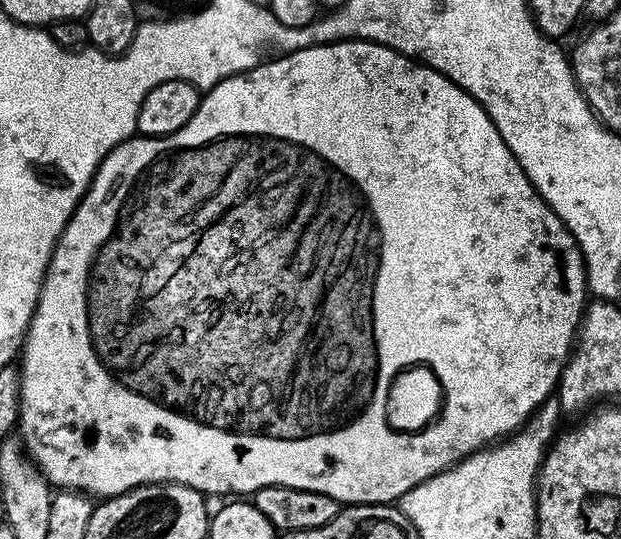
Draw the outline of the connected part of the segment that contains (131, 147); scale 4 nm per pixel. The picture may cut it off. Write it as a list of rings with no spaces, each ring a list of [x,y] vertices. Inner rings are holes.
[[[354,39],[354,40],[351,40],[351,41],[345,41],[345,42],[343,42],[343,43],[322,43],[322,44],[319,44],[319,45],[317,45],[317,46],[315,46],[315,47],[307,47],[307,48],[306,48],[306,49],[302,49],[302,50],[301,50],[301,51],[290,51],[290,52],[287,52],[287,53],[284,53],[284,54],[281,54],[281,55],[280,55],[280,56],[279,56],[279,57],[272,57],[272,58],[269,58],[269,59],[268,59],[268,60],[267,60],[267,61],[264,61],[264,62],[261,62],[261,63],[260,63],[260,64],[259,64],[259,65],[257,65],[257,66],[255,66],[255,67],[253,67],[253,68],[252,68],[252,70],[251,70],[251,71],[246,71],[246,72],[244,72],[244,74],[243,74],[243,75],[231,75],[231,76],[230,76],[230,77],[226,77],[226,78],[225,78],[225,79],[223,79],[223,80],[222,80],[222,81],[221,81],[221,83],[219,83],[219,84],[218,84],[218,85],[214,85],[214,86],[213,86],[213,87],[211,87],[211,88],[210,88],[210,90],[208,90],[208,91],[205,91],[205,92],[203,92],[203,95],[202,95],[202,98],[201,98],[201,101],[200,101],[200,104],[199,104],[199,105],[198,105],[198,109],[197,109],[197,110],[196,110],[196,112],[195,112],[195,113],[194,113],[194,117],[190,117],[190,121],[186,121],[186,125],[182,125],[182,129],[178,129],[178,130],[177,130],[177,131],[175,131],[175,132],[174,132],[174,133],[170,133],[170,134],[169,134],[169,135],[145,135],[145,136],[143,136],[143,137],[133,137],[133,138],[130,138],[130,139],[127,139],[127,140],[126,140],[126,142],[124,142],[124,143],[119,143],[119,145],[117,145],[117,146],[116,146],[116,148],[115,148],[115,149],[113,149],[113,151],[111,151],[111,152],[110,152],[110,154],[109,154],[109,155],[108,155],[108,156],[106,156],[106,158],[105,158],[105,159],[103,159],[103,161],[101,161],[101,162],[100,162],[100,168],[98,168],[98,169],[97,169],[97,170],[96,170],[96,175],[95,175],[95,176],[94,176],[94,178],[93,178],[93,179],[92,179],[92,183],[91,183],[91,184],[90,184],[90,185],[89,185],[89,187],[88,187],[88,192],[87,192],[87,193],[85,193],[85,194],[84,194],[84,196],[83,196],[83,197],[82,197],[82,198],[80,198],[80,204],[79,204],[79,205],[77,205],[77,206],[76,206],[76,211],[75,211],[75,212],[74,212],[74,213],[73,213],[73,214],[72,214],[72,216],[71,216],[71,217],[70,217],[70,221],[69,221],[69,222],[68,222],[68,224],[67,224],[67,225],[66,225],[66,229],[65,229],[65,230],[64,230],[64,231],[63,231],[63,233],[61,233],[61,235],[60,235],[60,240],[58,240],[58,241],[57,241],[57,242],[56,242],[56,247],[55,247],[55,248],[54,248],[54,250],[52,250],[52,259],[51,259],[51,260],[50,260],[50,261],[49,261],[49,263],[48,263],[48,271],[47,271],[47,273],[45,273],[45,274],[44,274],[44,283],[43,283],[43,284],[42,284],[42,286],[41,286],[41,287],[40,287],[40,296],[39,296],[39,297],[38,297],[38,301],[37,301],[37,302],[36,302],[36,311],[35,311],[35,313],[34,313],[34,314],[33,314],[33,315],[32,315],[32,320],[31,320],[31,321],[30,321],[30,322],[29,322],[29,323],[28,323],[28,330],[27,330],[27,332],[26,332],[26,334],[25,334],[25,336],[24,336],[24,338],[23,338],[23,340],[22,340],[22,354],[21,354],[21,355],[20,355],[20,356],[19,356],[19,359],[18,359],[18,366],[19,366],[19,369],[20,369],[20,417],[19,417],[19,420],[18,420],[18,435],[19,435],[19,438],[20,438],[20,439],[21,439],[21,440],[22,440],[22,442],[23,442],[23,445],[24,445],[24,450],[25,450],[25,451],[27,451],[27,452],[28,452],[28,458],[29,458],[29,459],[31,459],[31,460],[32,460],[32,462],[33,462],[33,463],[35,463],[35,464],[36,464],[36,466],[37,466],[37,467],[39,467],[39,468],[40,468],[40,474],[41,474],[41,475],[43,475],[43,476],[44,476],[44,478],[45,478],[45,479],[47,479],[47,480],[48,480],[48,482],[49,482],[49,484],[51,484],[51,486],[52,486],[52,487],[53,487],[53,488],[56,488],[56,489],[71,489],[71,490],[74,490],[74,491],[78,491],[78,492],[81,492],[81,493],[87,493],[87,494],[88,494],[88,495],[89,495],[89,496],[92,496],[92,497],[111,497],[111,496],[114,496],[114,495],[121,495],[121,494],[122,494],[122,493],[126,493],[126,492],[127,492],[127,491],[129,491],[129,490],[130,490],[130,489],[134,489],[134,488],[135,488],[135,487],[140,487],[140,486],[142,486],[142,485],[143,485],[143,484],[144,484],[144,483],[181,483],[181,484],[182,484],[182,485],[186,485],[186,486],[187,486],[187,487],[193,487],[193,488],[194,488],[194,490],[196,490],[196,491],[199,491],[199,492],[201,492],[201,493],[203,493],[203,494],[204,494],[204,495],[205,495],[205,496],[208,496],[208,497],[211,497],[211,495],[228,495],[228,496],[224,496],[224,497],[232,497],[232,496],[236,496],[236,497],[244,497],[244,496],[247,496],[247,495],[244,495],[244,494],[246,494],[246,493],[247,493],[247,491],[248,491],[248,494],[249,494],[249,493],[254,493],[254,492],[255,492],[255,491],[257,491],[257,490],[258,490],[258,489],[262,489],[262,488],[263,488],[263,487],[273,487],[273,486],[274,486],[274,485],[282,485],[282,486],[283,486],[283,487],[293,487],[293,488],[294,488],[294,489],[310,489],[310,490],[311,490],[311,491],[313,491],[313,492],[314,492],[314,493],[326,493],[326,497],[334,497],[334,498],[335,498],[335,499],[336,499],[336,500],[338,500],[338,502],[339,502],[339,503],[340,503],[340,504],[341,504],[341,505],[355,505],[355,504],[358,504],[358,503],[383,503],[383,504],[385,504],[385,505],[392,505],[392,504],[395,504],[395,503],[396,503],[396,502],[397,502],[397,501],[398,501],[398,500],[400,500],[400,499],[401,499],[401,498],[402,498],[402,497],[403,497],[403,496],[404,496],[404,495],[405,495],[405,494],[406,494],[406,493],[407,493],[407,492],[408,492],[408,491],[409,491],[409,490],[410,490],[410,489],[414,489],[414,485],[418,485],[418,484],[419,484],[419,483],[421,483],[421,482],[422,482],[422,481],[426,481],[426,480],[427,480],[427,479],[429,479],[429,478],[430,478],[430,477],[434,477],[434,476],[435,476],[435,475],[436,475],[436,474],[438,474],[438,472],[440,472],[440,471],[445,471],[445,470],[446,470],[446,469],[447,469],[447,468],[448,468],[448,467],[453,467],[453,466],[454,466],[454,465],[455,465],[455,464],[456,464],[456,463],[458,463],[458,462],[460,462],[460,460],[461,460],[461,459],[464,459],[464,458],[466,458],[466,457],[467,457],[467,456],[468,456],[468,455],[473,455],[473,453],[475,453],[475,452],[476,452],[476,451],[478,451],[478,450],[480,450],[480,448],[481,448],[481,447],[483,447],[483,446],[485,446],[485,445],[491,445],[491,444],[493,444],[493,443],[495,443],[495,442],[497,442],[497,441],[499,441],[499,440],[501,440],[501,439],[503,439],[503,438],[505,438],[505,437],[507,437],[507,436],[509,436],[509,435],[511,435],[511,434],[513,434],[513,433],[515,433],[515,432],[517,432],[517,431],[519,431],[519,430],[520,430],[520,428],[521,428],[521,427],[523,427],[523,426],[524,426],[524,424],[525,424],[525,423],[527,423],[527,422],[528,422],[528,420],[529,420],[529,419],[531,419],[531,418],[532,418],[532,415],[533,415],[533,413],[535,413],[535,412],[536,412],[536,411],[537,411],[537,409],[538,409],[538,408],[540,408],[540,407],[541,407],[541,406],[542,406],[542,404],[544,404],[544,402],[546,402],[546,401],[547,401],[547,400],[548,400],[548,398],[549,398],[549,397],[550,397],[550,396],[551,396],[551,395],[552,395],[552,394],[553,394],[553,392],[555,392],[555,391],[556,391],[556,390],[557,390],[557,387],[558,387],[558,384],[559,384],[559,382],[560,382],[560,375],[561,375],[561,373],[563,373],[563,372],[564,372],[564,368],[565,368],[565,366],[566,366],[566,364],[567,364],[567,362],[568,362],[568,357],[569,357],[569,355],[571,355],[571,353],[572,353],[572,348],[573,348],[573,346],[574,346],[574,340],[575,340],[575,338],[576,338],[576,333],[577,333],[577,331],[579,331],[579,329],[580,329],[580,316],[581,316],[581,315],[583,315],[583,314],[584,314],[584,309],[585,309],[585,306],[586,306],[586,298],[585,298],[585,299],[584,299],[584,295],[585,295],[585,296],[586,296],[586,284],[585,284],[585,281],[584,281],[584,258],[583,258],[583,257],[582,257],[582,256],[581,256],[581,255],[580,255],[580,247],[579,247],[579,246],[578,246],[578,244],[577,244],[577,243],[576,243],[576,242],[575,242],[575,241],[574,241],[574,237],[573,237],[573,236],[572,236],[572,235],[571,235],[571,234],[570,234],[570,233],[569,233],[569,232],[568,232],[568,230],[567,230],[567,229],[566,229],[566,225],[562,225],[562,221],[561,221],[561,220],[560,220],[560,218],[559,218],[559,217],[558,217],[558,216],[556,216],[556,215],[555,215],[555,213],[553,213],[553,211],[552,211],[552,210],[551,210],[551,209],[550,209],[550,205],[546,205],[546,201],[545,201],[545,200],[544,200],[544,199],[543,199],[543,197],[542,197],[542,196],[540,196],[540,194],[538,194],[538,192],[536,192],[536,190],[535,190],[535,189],[534,189],[534,185],[533,185],[533,184],[532,184],[532,182],[531,182],[531,181],[529,181],[529,179],[528,179],[528,178],[527,178],[527,177],[526,177],[526,173],[525,173],[525,172],[524,172],[524,170],[523,170],[523,169],[522,169],[522,165],[518,165],[518,161],[517,161],[517,160],[516,160],[516,158],[515,158],[515,157],[514,157],[514,153],[510,153],[510,149],[509,149],[509,148],[508,148],[508,146],[507,146],[507,145],[506,145],[506,141],[502,141],[502,137],[501,137],[501,136],[500,136],[500,134],[499,134],[499,133],[498,133],[498,129],[497,129],[497,128],[496,128],[496,126],[495,126],[495,125],[494,125],[494,121],[490,121],[490,117],[489,117],[489,116],[488,116],[488,115],[487,115],[487,113],[485,113],[485,112],[484,112],[484,110],[483,110],[483,109],[482,109],[482,105],[478,105],[478,101],[474,101],[474,97],[470,97],[470,93],[466,93],[466,92],[465,92],[465,91],[463,91],[463,89],[462,89],[462,88],[461,88],[461,87],[459,87],[459,86],[458,86],[458,85],[454,85],[454,81],[450,81],[450,80],[449,80],[449,79],[448,79],[448,78],[446,78],[446,76],[444,76],[444,75],[443,75],[443,74],[442,74],[442,72],[441,72],[441,71],[435,71],[435,70],[434,70],[434,68],[432,68],[432,67],[428,67],[428,66],[426,66],[426,64],[424,64],[424,63],[421,63],[421,62],[419,62],[419,61],[417,61],[417,60],[414,60],[414,59],[409,59],[409,58],[408,58],[408,56],[407,56],[407,55],[403,55],[403,54],[402,54],[402,53],[398,53],[398,52],[397,52],[397,51],[395,51],[395,50],[394,50],[394,49],[390,49],[390,48],[389,48],[389,47],[383,47],[383,46],[382,46],[382,44],[380,44],[380,43],[367,43],[367,41],[366,41],[366,40],[365,40],[365,39]]]

